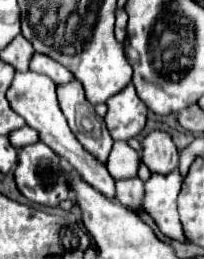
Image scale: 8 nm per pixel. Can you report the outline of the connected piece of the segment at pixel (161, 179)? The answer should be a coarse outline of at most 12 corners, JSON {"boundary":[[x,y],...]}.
{"boundary":[[179,172],[145,182],[145,212],[159,230],[185,242],[177,214]]}

